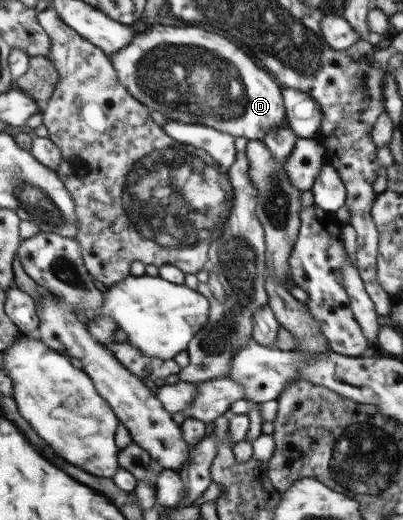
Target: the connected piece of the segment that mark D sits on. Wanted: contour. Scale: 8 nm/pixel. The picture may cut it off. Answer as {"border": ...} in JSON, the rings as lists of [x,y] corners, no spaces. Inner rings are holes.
{"border":[[[157,23],[145,26],[145,32],[139,33],[133,42],[114,53],[112,58],[117,78],[129,93],[153,112],[165,114],[169,120],[185,118],[185,122],[197,122],[197,118],[201,118],[202,125],[229,133],[235,138],[245,137],[247,140],[263,140],[265,133],[269,133],[271,128],[281,125],[287,127],[287,112],[283,108],[281,88],[271,78],[271,72],[261,70],[249,56],[245,56],[245,52],[235,41],[231,42],[219,34],[194,26],[177,28]]]}

